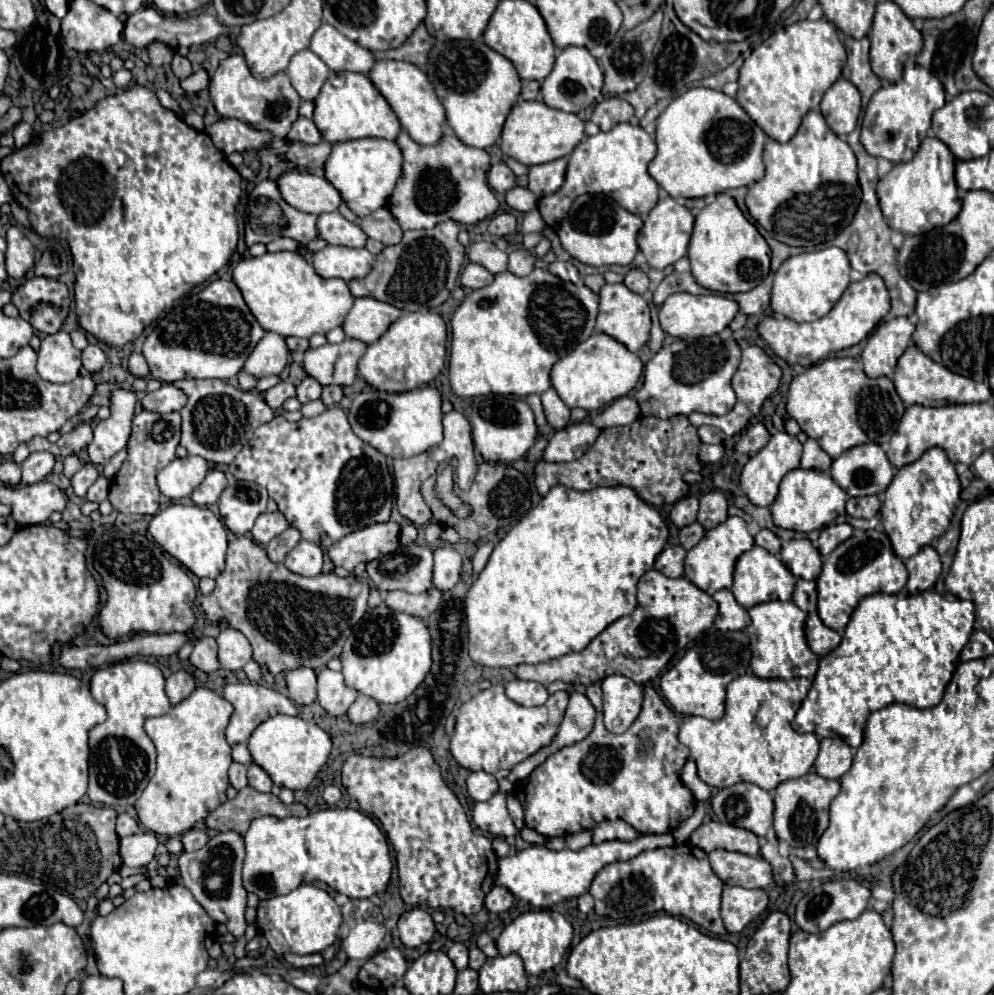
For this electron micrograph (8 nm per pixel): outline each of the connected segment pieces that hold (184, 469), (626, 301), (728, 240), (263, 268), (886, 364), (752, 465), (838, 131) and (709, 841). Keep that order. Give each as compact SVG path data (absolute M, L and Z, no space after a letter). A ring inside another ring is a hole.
M200 456L174 458L166 468L158 472L160 492L172 500L186 498L204 480L210 464Z
M606 284L598 292L598 298L600 298L600 306L596 318L596 332L612 336L620 344L624 344L630 352L638 352L650 338L650 326L652 326L650 308L646 300L636 292L630 292L624 284Z
M722 192L696 216L688 246L688 260L692 266L692 276L702 288L722 294L736 294L756 288L768 276L771 251L756 226L750 224L740 212L734 198Z
M266 252L258 258L240 260L232 274L258 324L282 338L310 338L312 334L326 334L342 324L346 312L350 312L354 304L354 296L344 280L326 280L318 276L312 264L296 252Z
M904 316L878 324L876 330L868 336L868 344L862 352L862 366L866 376L892 378L894 366L908 348L912 332L914 326Z
M778 432L770 438L770 442L756 454L750 456L746 466L742 468L740 474L740 488L748 496L748 500L756 506L770 506L774 498L778 496L778 484L784 474L800 466L800 456L802 456L802 444L798 442L796 436L790 436L786 432Z
M838 78L824 94L820 102L820 110L826 124L832 128L836 136L840 138L848 136L856 128L860 116L858 90L848 80Z
M708 822L708 824L702 824L700 828L696 828L694 834L690 836L690 844L702 848L704 852L724 848L724 850L742 852L748 856L760 854L758 836L754 836L752 832L746 832L744 828L738 828L732 824L722 824L722 822Z

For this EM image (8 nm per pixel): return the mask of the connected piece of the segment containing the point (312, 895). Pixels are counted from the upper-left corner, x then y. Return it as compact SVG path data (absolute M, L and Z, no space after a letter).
M300 884L296 890L292 890L286 896L276 896L270 900L262 900L258 906L258 932L268 940L270 948L276 954L316 954L328 948L336 942L338 928L342 922L340 906L334 902L334 898L314 886L314 884Z

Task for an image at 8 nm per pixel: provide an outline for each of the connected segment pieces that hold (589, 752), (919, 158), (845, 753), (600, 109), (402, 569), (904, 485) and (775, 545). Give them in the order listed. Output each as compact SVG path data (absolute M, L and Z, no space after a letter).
M590 684L586 688L586 696L596 708L596 724L594 730L580 742L558 750L548 756L544 764L534 768L534 772L514 786L514 796L520 800L524 808L526 826L536 830L538 834L552 836L568 836L580 830L588 830L592 824L602 820L624 820L634 826L640 834L668 834L674 832L680 822L684 822L692 812L692 792L682 784L680 772L690 758L690 750L678 740L678 722L674 712L664 704L658 692L646 684L644 686L644 702L642 712L636 722L624 734L612 734L606 730L602 722L602 690L600 684Z
M938 138L922 140L920 150L910 162L894 164L894 168L880 178L878 197L876 194L888 226L902 234L918 234L930 232L930 228L938 228L954 220L962 206L954 180L954 164L956 158L952 156L950 148Z
M822 738L814 768L822 778L838 780L852 766L852 760L854 750L842 738Z
M606 98L600 104L596 104L590 120L594 124L600 126L602 132L608 132L612 126L620 124L620 122L630 122L630 118L634 116L634 108L630 108L630 104L622 98Z
M412 542L368 562L366 572L378 590L426 592L426 588L432 588L432 550Z
M930 448L914 464L900 468L898 474L894 476L892 484L886 488L886 500L880 508L880 520L884 524L884 530L892 542L896 556L902 560L908 560L910 556L918 554L924 546L928 546L934 538L942 536L950 526L958 498L960 498L960 480L954 470L954 464L950 464L950 460L948 460L946 452L942 452L942 448Z
M766 528L754 536L754 542L756 542L756 546L762 546L764 550L768 550L774 556L778 556L778 552L780 552L780 538Z

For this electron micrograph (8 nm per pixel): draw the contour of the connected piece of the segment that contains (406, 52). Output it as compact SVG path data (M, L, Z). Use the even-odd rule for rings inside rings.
M420 24L414 34L400 46L400 48L394 48L394 50L386 50L386 52L376 52L376 60L404 60L404 62L410 62L410 64L416 64L416 66L422 66L426 62L426 56L430 52L430 48L434 46L434 38L426 32L424 24Z

